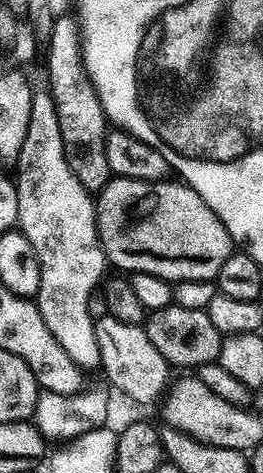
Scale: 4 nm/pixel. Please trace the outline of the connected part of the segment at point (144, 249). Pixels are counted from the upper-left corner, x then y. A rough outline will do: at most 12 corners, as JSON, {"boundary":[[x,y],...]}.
{"boundary":[[111,176],[98,242],[127,274],[214,281],[224,223],[178,179]]}

